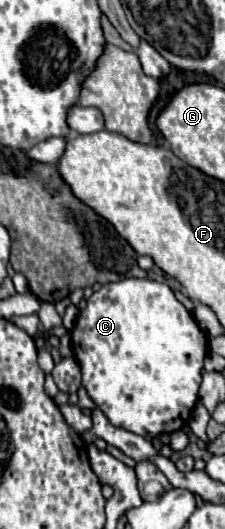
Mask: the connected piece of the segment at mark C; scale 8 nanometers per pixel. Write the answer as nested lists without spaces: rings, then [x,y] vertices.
[[[121,279],[121,281],[115,281],[115,283],[103,285],[99,291],[95,291],[87,299],[87,307],[79,313],[79,317],[75,321],[75,327],[71,331],[71,347],[73,347],[75,359],[77,359],[79,367],[81,367],[83,387],[85,387],[87,395],[95,401],[95,405],[107,415],[107,419],[115,427],[129,429],[129,431],[133,431],[133,433],[137,433],[141,437],[157,437],[157,435],[163,435],[163,433],[179,431],[183,425],[187,425],[187,421],[191,417],[191,409],[197,403],[197,391],[199,391],[199,385],[201,385],[201,371],[203,371],[205,355],[209,351],[209,341],[207,341],[207,335],[203,333],[203,329],[193,319],[193,315],[177,301],[177,297],[169,289],[169,285],[153,281],[153,279]]]

